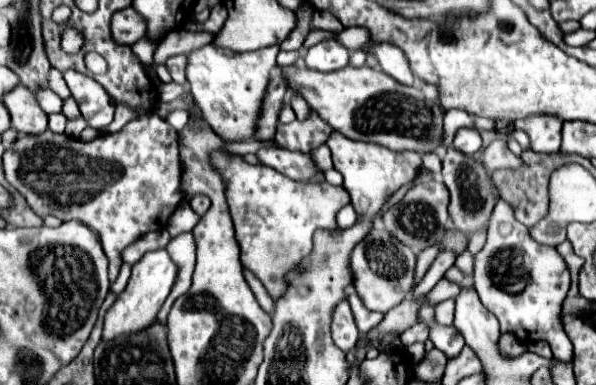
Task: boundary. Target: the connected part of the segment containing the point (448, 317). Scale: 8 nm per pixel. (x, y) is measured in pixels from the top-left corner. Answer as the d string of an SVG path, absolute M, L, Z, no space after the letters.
M446 300L446 302L440 302L436 306L436 320L444 326L452 324L452 320L454 320L454 300Z

